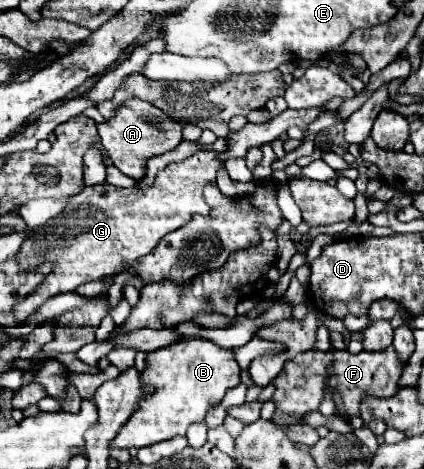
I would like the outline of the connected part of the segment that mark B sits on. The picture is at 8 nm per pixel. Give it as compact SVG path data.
M183 338L173 346L151 352L149 366L143 372L143 382L151 384L155 392L143 398L141 408L119 430L111 446L143 448L173 436L185 436L191 424L201 422L207 410L223 400L227 388L233 388L241 382L239 372L241 368L231 350L223 350L203 338Z

